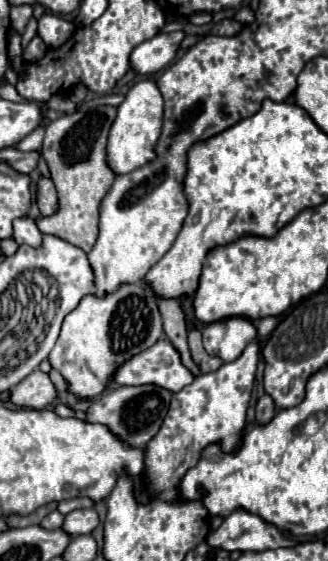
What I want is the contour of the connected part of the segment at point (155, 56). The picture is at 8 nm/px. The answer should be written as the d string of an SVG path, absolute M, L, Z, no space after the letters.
M169 32L169 34L157 34L141 42L131 52L131 68L143 76L163 70L175 58L181 40L183 32Z

